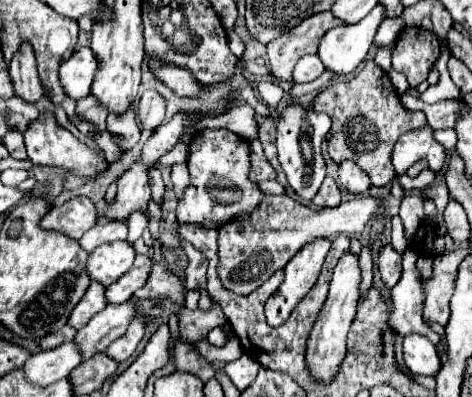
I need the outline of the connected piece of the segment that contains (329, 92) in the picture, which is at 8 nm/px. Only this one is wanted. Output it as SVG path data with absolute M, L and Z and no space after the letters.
M374 59L366 61L360 73L350 81L334 81L320 91L314 105L316 113L326 113L332 119L332 137L328 139L330 157L336 163L342 163L344 159L358 163L368 171L372 185L376 187L388 185L396 175L390 155L398 137L426 125L426 115L422 111L408 111L402 107L388 73L382 71Z

